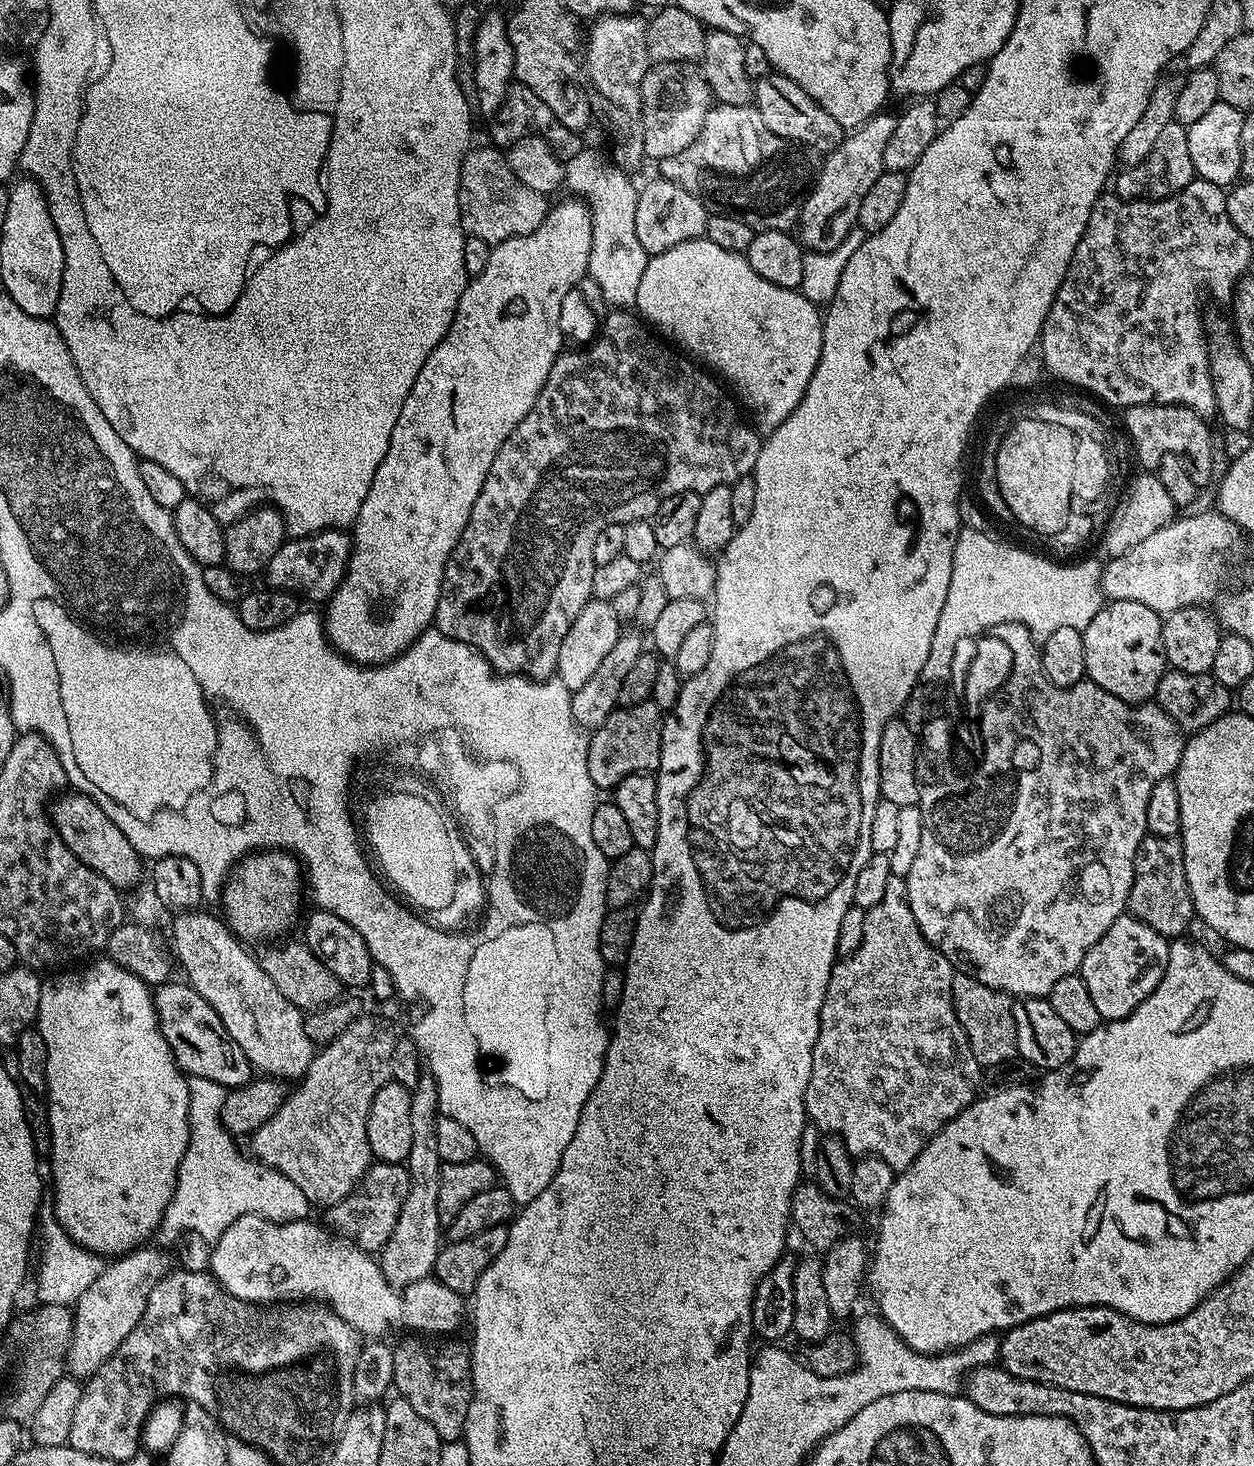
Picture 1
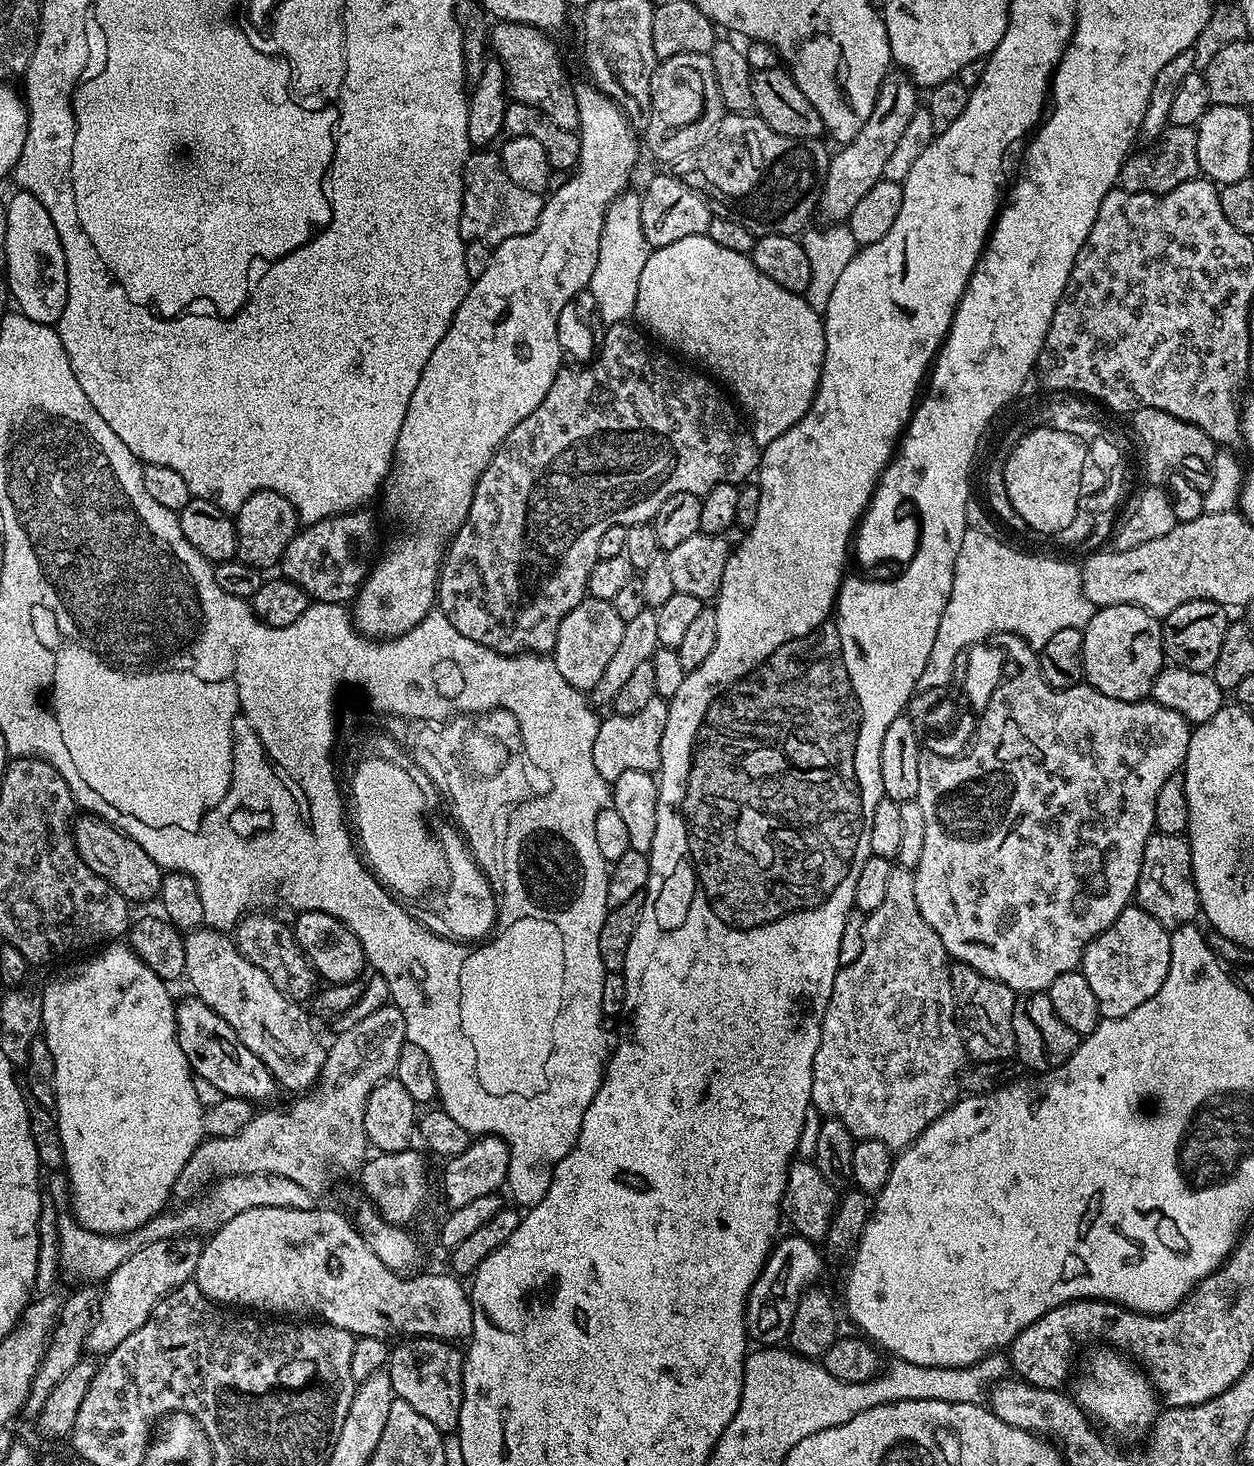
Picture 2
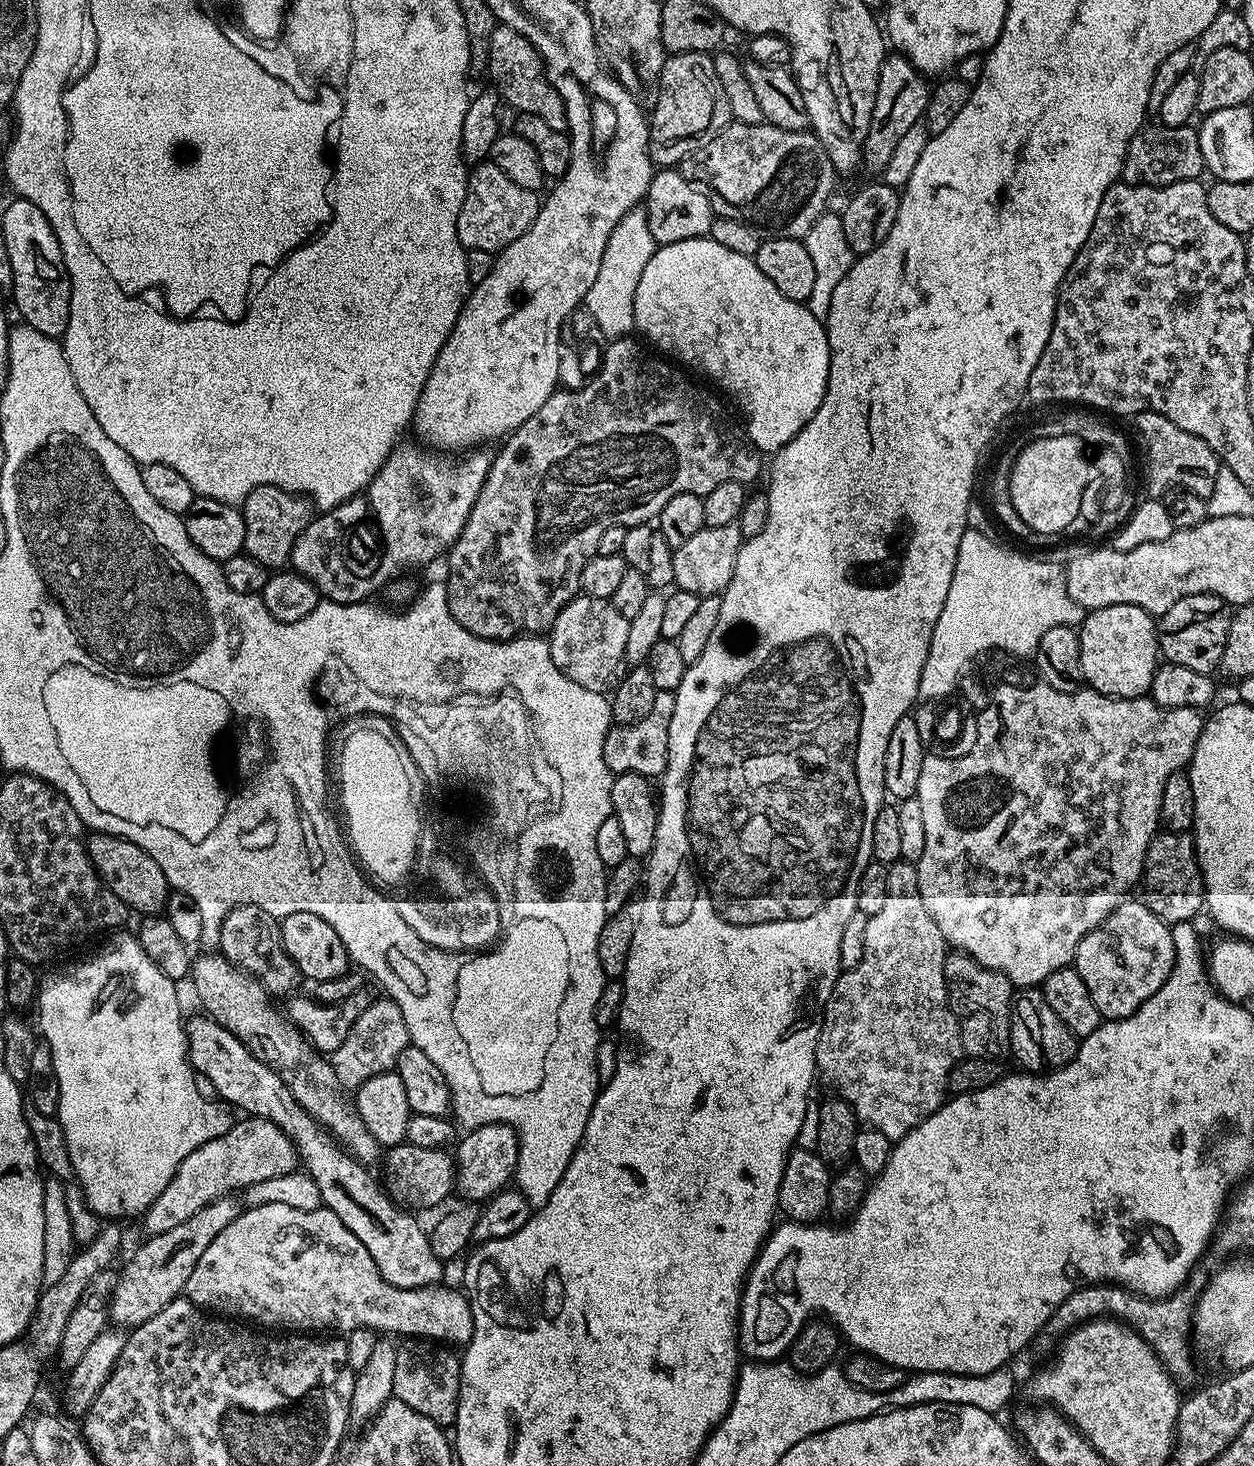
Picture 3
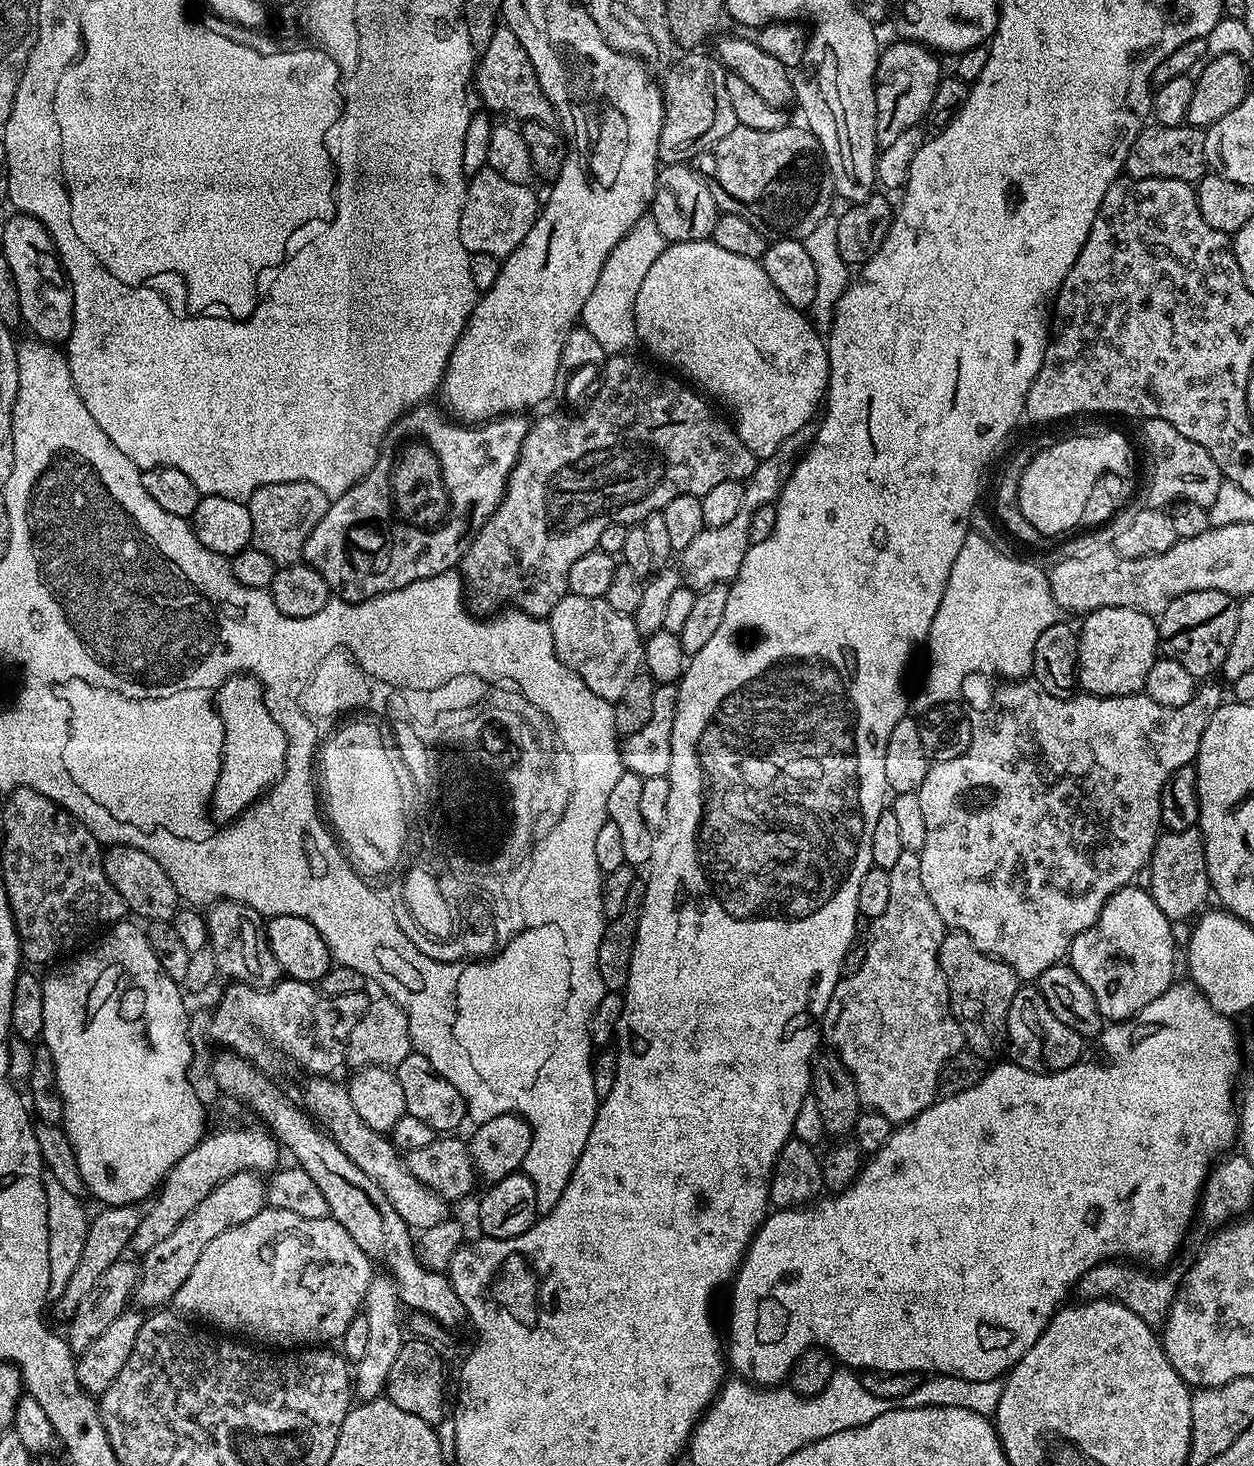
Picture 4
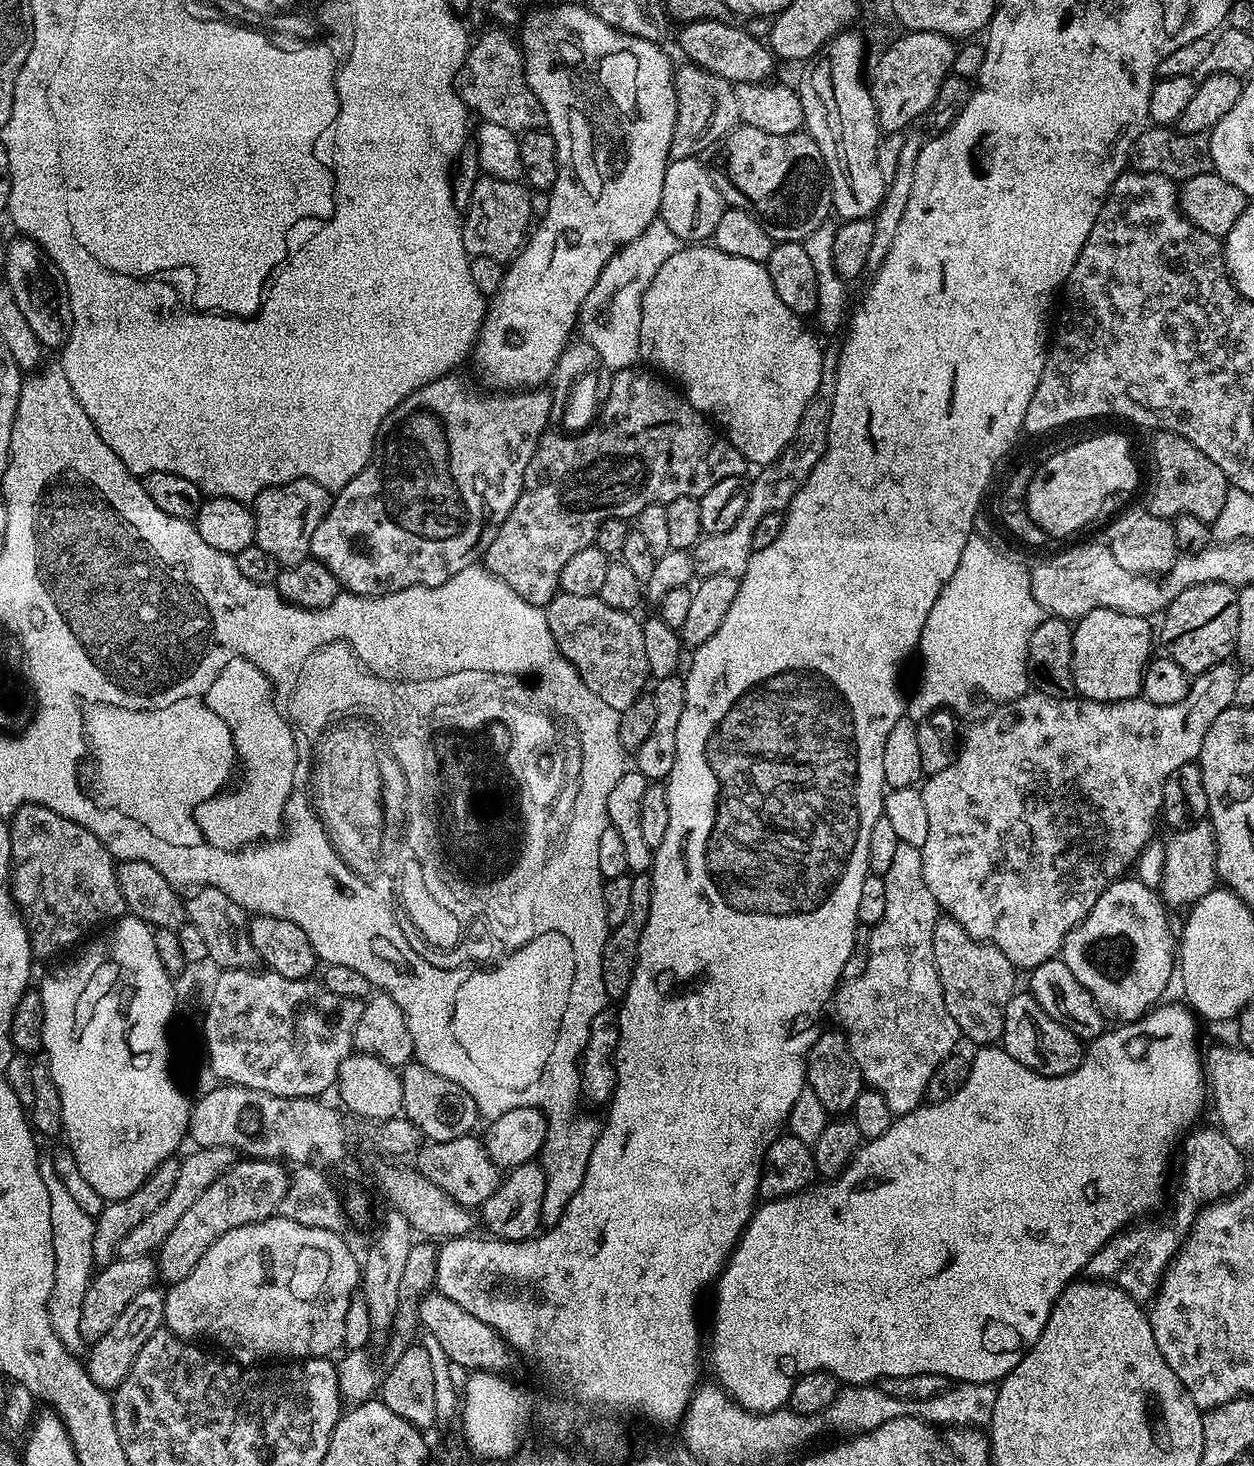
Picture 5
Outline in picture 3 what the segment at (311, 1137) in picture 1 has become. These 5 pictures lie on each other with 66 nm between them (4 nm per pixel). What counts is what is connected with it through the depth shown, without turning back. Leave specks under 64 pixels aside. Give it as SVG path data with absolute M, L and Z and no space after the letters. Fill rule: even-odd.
M373 999L372 1005L354 1022L350 1034L346 1034L346 1042L331 1053L332 1069L338 1076L338 1082L345 1090L355 1090L370 1078L383 1072L393 1071L404 1048L410 1041L406 1030L406 1018L402 1018L402 1010L390 999ZM257 1116L240 1119L233 1123L230 1130L226 1130L226 1134L198 1146L198 1150L194 1150L194 1154L190 1154L182 1166L178 1166L174 1178L170 1178L170 1186L158 1194L142 1217L148 1236L166 1234L166 1230L182 1226L186 1218L194 1218L198 1210L220 1196L235 1193L235 1188L246 1190L252 1184L289 1176L291 1172L297 1171L296 1148L282 1129L274 1126L274 1122Z

